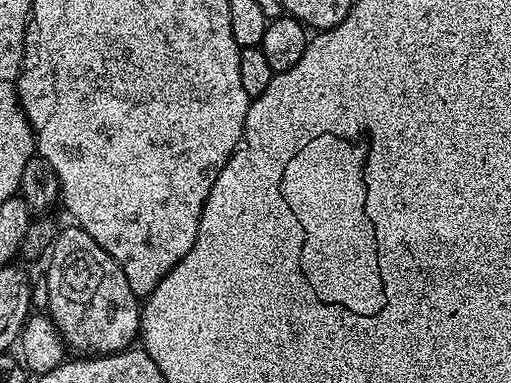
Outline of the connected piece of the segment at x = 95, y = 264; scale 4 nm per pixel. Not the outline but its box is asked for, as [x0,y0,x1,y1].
[46,225,140,355]

